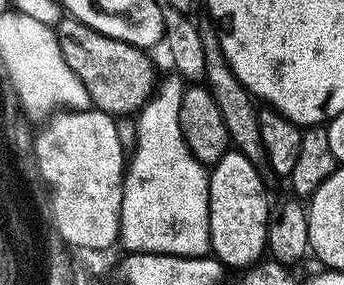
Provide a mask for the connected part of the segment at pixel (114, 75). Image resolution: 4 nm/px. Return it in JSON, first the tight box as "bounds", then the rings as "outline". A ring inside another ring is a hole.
{"bounds":[57,18,156,118],"outline":[[[70,18],[59,21],[57,35],[65,62],[69,62],[69,70],[81,78],[81,86],[85,86],[92,105],[98,111],[116,118],[138,113],[156,91],[155,64],[144,49],[109,38],[85,26],[80,20]]]}

